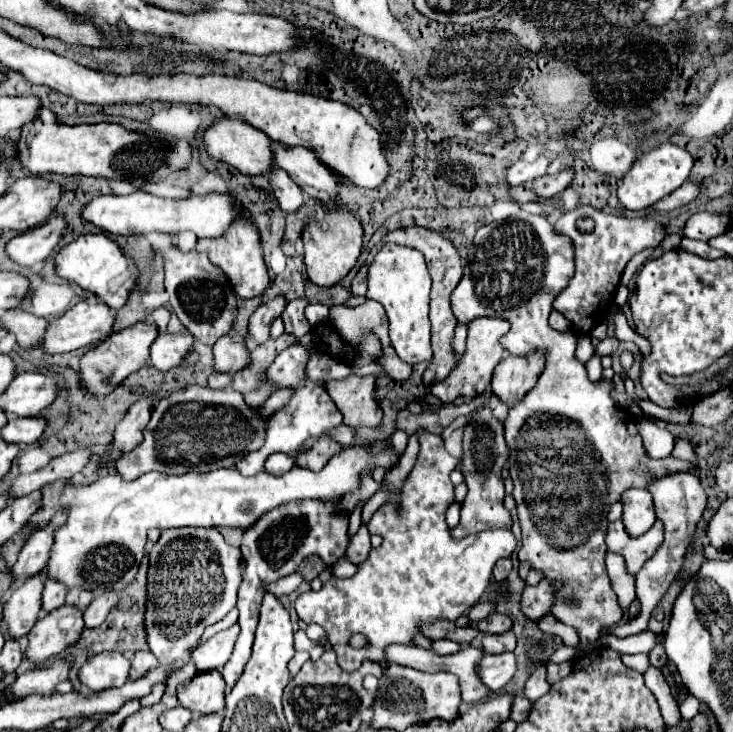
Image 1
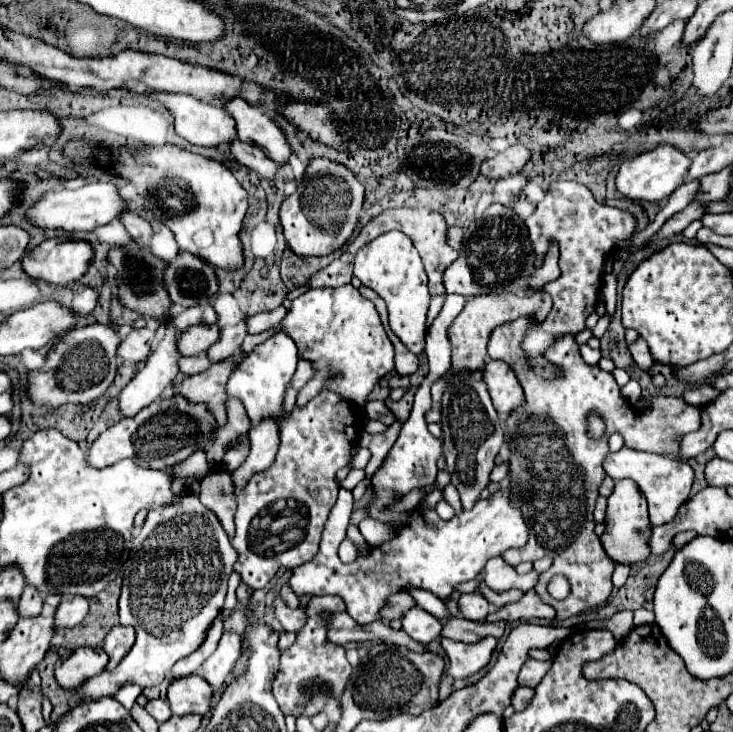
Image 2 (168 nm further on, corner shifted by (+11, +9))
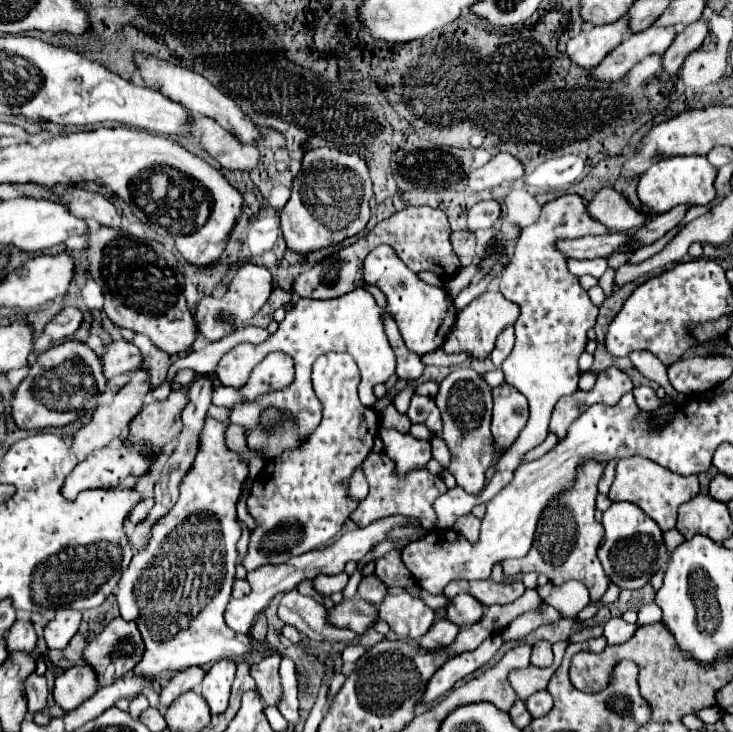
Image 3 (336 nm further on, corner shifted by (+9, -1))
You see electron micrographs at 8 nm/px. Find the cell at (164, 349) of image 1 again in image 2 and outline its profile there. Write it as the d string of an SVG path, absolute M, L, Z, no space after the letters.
M141 328L141 330L131 330L127 334L127 338L119 344L117 348L117 356L121 360L129 360L129 362L145 362L149 352L151 352L151 342L153 342L155 332L149 328Z

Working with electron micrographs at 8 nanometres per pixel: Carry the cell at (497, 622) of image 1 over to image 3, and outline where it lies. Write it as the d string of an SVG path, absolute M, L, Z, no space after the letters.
M471 594L455 596L447 606L447 618L457 626L473 626L479 622L479 618L483 618L483 614L483 604L477 598L471 598Z

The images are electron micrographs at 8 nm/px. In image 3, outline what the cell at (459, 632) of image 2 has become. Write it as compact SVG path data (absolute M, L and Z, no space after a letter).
M437 620L433 628L419 640L421 648L425 650L441 650L455 642L455 636L459 634L459 626L455 626L451 620Z

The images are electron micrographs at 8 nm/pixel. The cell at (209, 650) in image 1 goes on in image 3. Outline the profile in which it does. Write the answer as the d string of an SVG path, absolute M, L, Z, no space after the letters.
M197 666L191 668L191 670L181 670L181 672L177 672L177 674L169 680L169 684L163 688L163 692L161 692L161 706L167 708L177 696L181 696L183 692L193 690L195 686L199 686L201 680L203 680L203 676L205 676L205 670L203 670L203 668L197 668Z

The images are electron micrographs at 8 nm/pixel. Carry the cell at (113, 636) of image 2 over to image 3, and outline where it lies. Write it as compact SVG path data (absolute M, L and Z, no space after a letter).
M115 618L107 624L107 628L95 636L85 648L85 662L93 666L99 678L99 686L109 686L115 680L123 678L143 656L143 640L135 626L135 622L125 622L123 618Z

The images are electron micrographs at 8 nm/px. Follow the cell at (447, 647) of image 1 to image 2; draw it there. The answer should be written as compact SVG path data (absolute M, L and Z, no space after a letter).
M413 606L411 610L407 610L403 616L401 616L401 624L403 624L403 630L415 640L415 642L423 642L423 644L429 644L431 640L435 640L441 632L441 622L425 612L423 608L419 606Z

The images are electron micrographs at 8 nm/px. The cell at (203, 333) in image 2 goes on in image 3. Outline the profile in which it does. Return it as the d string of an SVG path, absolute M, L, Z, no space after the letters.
M101 228L89 234L87 258L91 262L89 272L93 280L103 286L103 310L115 326L149 336L157 348L171 356L193 348L199 330L185 306L183 276L175 252L155 240L141 242L131 234Z

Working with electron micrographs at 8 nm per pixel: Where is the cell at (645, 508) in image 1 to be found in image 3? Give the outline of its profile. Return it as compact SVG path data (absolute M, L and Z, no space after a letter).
M613 502L611 508L603 512L603 528L605 536L597 556L613 584L621 588L641 588L657 570L667 568L669 554L665 550L663 532L639 506L631 502Z

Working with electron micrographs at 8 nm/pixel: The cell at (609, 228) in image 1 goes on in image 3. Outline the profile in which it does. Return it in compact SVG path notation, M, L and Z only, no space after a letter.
M563 194L547 202L539 220L523 228L515 250L509 256L509 266L503 270L499 284L499 292L521 308L521 316L515 322L515 348L503 362L501 370L505 374L505 382L515 386L529 400L529 422L515 440L515 444L497 460L497 472L479 496L471 496L459 486L455 486L433 502L433 510L439 518L437 528L451 528L453 522L459 516L469 514L475 504L487 504L497 492L501 492L501 488L505 488L505 484L513 478L513 472L521 464L523 454L545 440L555 402L561 396L573 394L577 390L581 374L577 360L585 352L587 330L595 326L597 306L581 288L579 278L567 270L567 256L555 250L555 242L601 234L611 232L587 214L587 204L579 194Z

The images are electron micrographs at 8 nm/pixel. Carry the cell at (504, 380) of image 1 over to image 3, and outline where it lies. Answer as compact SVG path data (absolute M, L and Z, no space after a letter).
M513 386L493 388L493 424L491 432L499 450L509 448L527 424L527 398Z

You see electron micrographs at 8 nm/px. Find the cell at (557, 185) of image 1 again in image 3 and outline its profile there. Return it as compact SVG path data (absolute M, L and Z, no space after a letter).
M495 200L479 202L469 210L469 230L479 230L479 228L491 228L497 220L501 218L501 206Z

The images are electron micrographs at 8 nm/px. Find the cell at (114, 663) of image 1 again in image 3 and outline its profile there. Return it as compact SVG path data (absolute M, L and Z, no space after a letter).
M81 664L61 672L55 678L53 696L63 710L75 710L79 704L91 698L97 692L97 688L99 684L95 678L95 670L91 670L91 666L87 664Z

